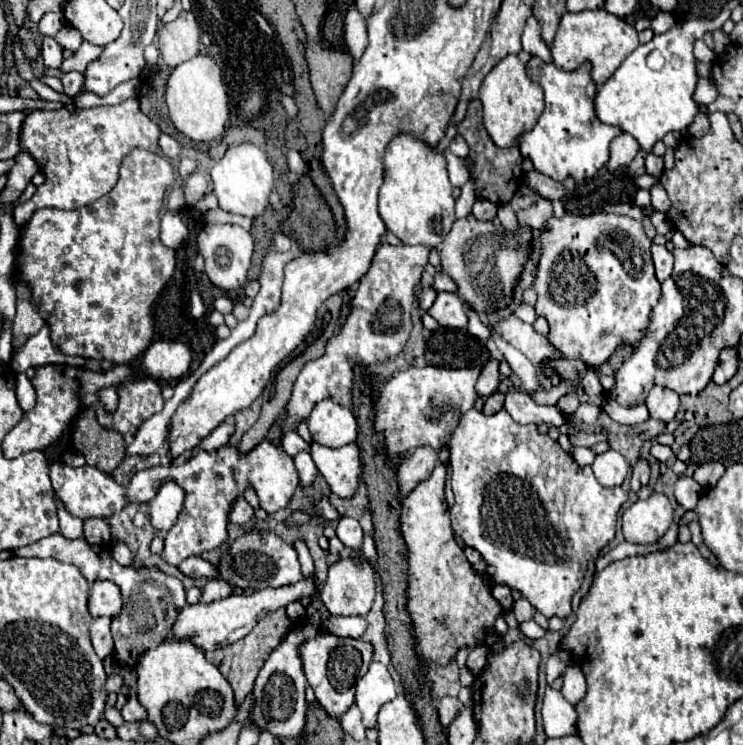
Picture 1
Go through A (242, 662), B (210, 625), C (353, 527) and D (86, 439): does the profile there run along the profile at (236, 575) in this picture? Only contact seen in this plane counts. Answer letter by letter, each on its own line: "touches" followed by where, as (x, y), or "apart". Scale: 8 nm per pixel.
A: apart
B: touches (280, 586)
C: apart
D: apart

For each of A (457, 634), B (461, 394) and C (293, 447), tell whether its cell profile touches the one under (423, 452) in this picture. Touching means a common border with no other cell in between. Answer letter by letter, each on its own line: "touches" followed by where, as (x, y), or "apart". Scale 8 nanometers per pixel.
A: touches (420, 481)
B: touches (418, 446)
C: apart

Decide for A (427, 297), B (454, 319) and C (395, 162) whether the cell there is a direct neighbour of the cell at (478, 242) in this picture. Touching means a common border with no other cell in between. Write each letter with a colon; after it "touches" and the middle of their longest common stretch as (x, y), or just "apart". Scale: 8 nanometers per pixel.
A: apart
B: touches (461, 301)
C: touches (446, 234)

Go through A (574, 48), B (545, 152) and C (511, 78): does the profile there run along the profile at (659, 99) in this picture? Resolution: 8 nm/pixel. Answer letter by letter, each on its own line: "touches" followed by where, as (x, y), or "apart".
A: touches (619, 66)
B: touches (598, 117)
C: apart

